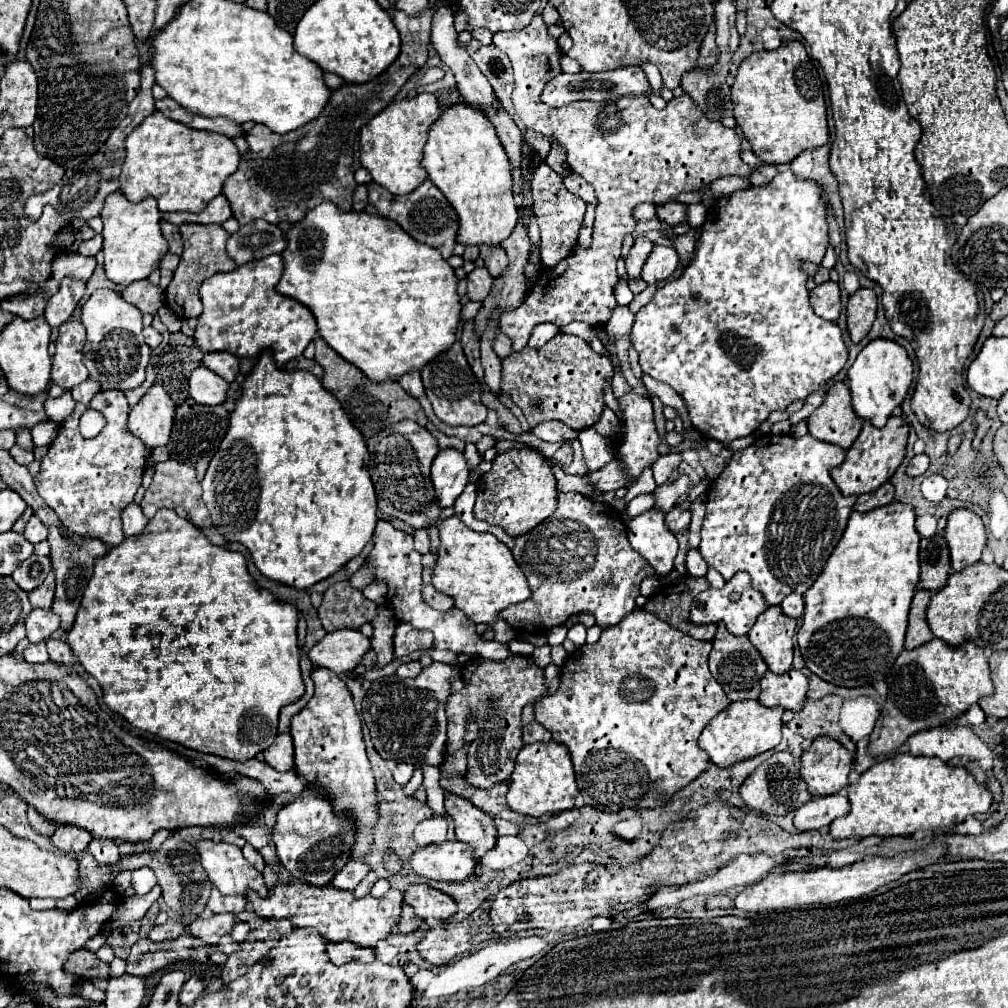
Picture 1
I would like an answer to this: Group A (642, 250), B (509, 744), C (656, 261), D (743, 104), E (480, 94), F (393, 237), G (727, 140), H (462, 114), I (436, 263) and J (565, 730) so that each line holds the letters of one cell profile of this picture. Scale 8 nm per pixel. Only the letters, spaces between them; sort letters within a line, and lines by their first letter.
A
B
C
D
E
F I
G
H
J

